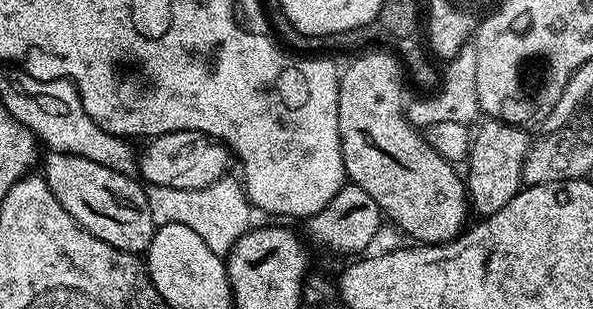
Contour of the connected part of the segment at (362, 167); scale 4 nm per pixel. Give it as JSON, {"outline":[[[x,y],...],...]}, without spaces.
{"outline":[[[395,53],[392,54],[364,54],[361,58],[356,58],[353,60],[352,63],[349,64],[348,67],[343,67],[341,76],[340,76],[340,95],[338,96],[338,132],[340,133],[340,147],[342,148],[342,160],[344,161],[344,172],[347,178],[347,181],[354,186],[360,186],[366,191],[366,193],[371,196],[374,200],[374,204],[378,204],[378,208],[380,209],[381,215],[385,219],[393,218],[394,221],[397,222],[398,225],[401,226],[402,229],[405,230],[406,233],[409,234],[409,239],[415,240],[417,243],[420,244],[435,244],[437,242],[451,242],[452,239],[456,238],[460,235],[460,233],[465,229],[466,223],[469,221],[468,214],[470,215],[470,203],[468,200],[468,187],[466,185],[465,179],[463,177],[460,178],[456,175],[457,167],[453,165],[453,163],[448,162],[444,159],[433,146],[428,142],[427,137],[417,127],[414,125],[411,117],[406,113],[406,106],[404,110],[404,82],[406,83],[406,70],[405,67],[402,65],[401,59],[397,57]]]}

